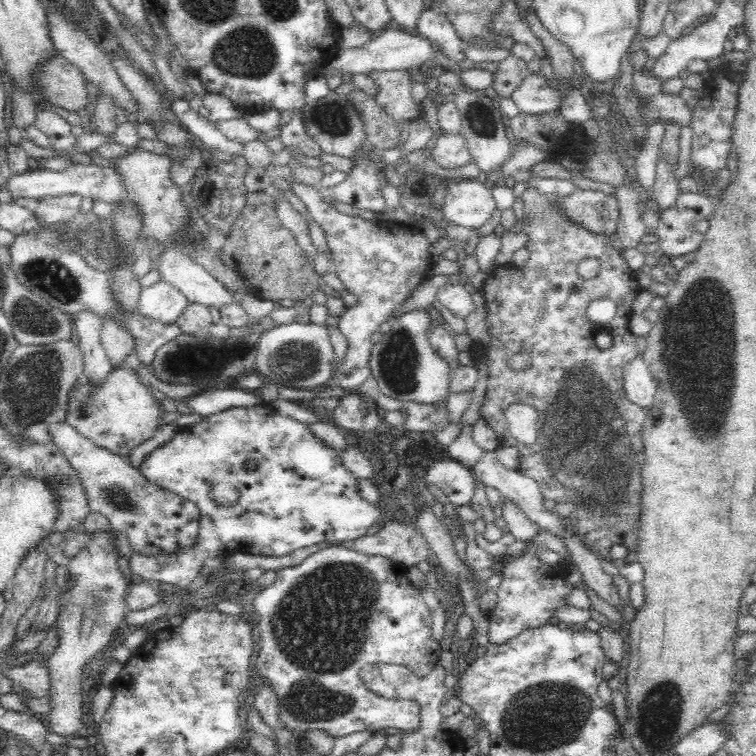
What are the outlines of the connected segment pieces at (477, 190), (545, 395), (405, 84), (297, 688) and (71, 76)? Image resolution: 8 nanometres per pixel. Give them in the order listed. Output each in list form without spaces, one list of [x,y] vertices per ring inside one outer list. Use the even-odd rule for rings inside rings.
[[[473,179],[446,181],[443,216],[449,223],[479,228],[496,209],[491,191]]]
[[[527,188],[523,192],[522,198],[525,201],[525,210],[531,214],[531,217],[529,218],[531,221],[529,222],[526,230],[526,232],[529,234],[529,243],[527,244],[527,249],[529,250],[529,259],[526,263],[526,266],[524,267],[524,270],[518,271],[518,269],[514,269],[512,266],[504,268],[500,267],[482,276],[478,280],[479,290],[482,292],[485,305],[487,306],[487,333],[491,337],[492,344],[492,346],[488,349],[487,355],[487,370],[490,373],[488,374],[486,397],[483,406],[481,407],[481,415],[488,426],[493,429],[493,432],[499,441],[499,445],[507,445],[512,442],[512,444],[519,450],[519,461],[521,465],[520,472],[524,476],[532,478],[532,480],[537,483],[543,498],[552,498],[557,502],[566,502],[574,506],[570,517],[565,519],[565,523],[570,523],[569,531],[573,532],[575,536],[582,535],[584,538],[586,538],[586,540],[588,540],[588,544],[590,544],[590,546],[598,547],[592,548],[592,550],[594,550],[594,554],[598,558],[611,560],[609,555],[610,547],[615,543],[623,543],[626,545],[626,547],[629,549],[628,556],[626,556],[623,560],[614,562],[615,566],[619,569],[623,566],[626,566],[627,564],[632,564],[633,562],[637,561],[638,544],[640,544],[640,522],[643,510],[642,505],[640,504],[640,494],[643,494],[642,470],[643,465],[645,464],[646,448],[644,447],[644,442],[642,439],[642,428],[646,422],[647,410],[643,410],[640,406],[636,407],[630,403],[625,396],[625,391],[623,390],[623,368],[629,362],[632,362],[632,359],[636,356],[636,354],[638,354],[638,351],[636,351],[636,337],[632,335],[630,331],[628,331],[628,327],[626,326],[626,322],[632,313],[630,310],[630,304],[632,304],[632,300],[636,298],[640,291],[638,281],[634,276],[634,272],[629,269],[623,255],[620,252],[614,250],[612,245],[610,245],[610,238],[590,234],[584,231],[584,229],[580,229],[580,227],[576,227],[576,225],[572,225],[572,223],[564,221],[564,219],[560,219],[556,213],[552,213],[551,210],[547,210],[549,208],[549,202],[547,201],[547,198],[544,196],[539,196],[538,193],[534,193],[534,191],[532,191],[530,188]],[[587,258],[592,258],[598,261],[598,265],[600,265],[596,277],[581,276],[581,274],[578,272],[578,265],[582,262],[582,260]],[[575,283],[578,286],[578,290],[575,293],[572,293],[571,287]],[[600,298],[609,298],[610,300],[613,300],[617,306],[614,318],[612,318],[612,320],[605,325],[596,325],[587,317],[588,303],[592,302],[592,300]],[[520,350],[527,350],[530,352],[533,356],[533,363],[531,364],[531,367],[524,373],[509,372],[508,365],[506,365],[506,360],[508,360],[508,356],[510,356],[510,354],[514,354],[514,352],[520,352]],[[512,404],[532,405],[533,408],[537,411],[537,438],[534,444],[530,446],[512,441],[511,437],[508,435],[506,410],[512,406]]]
[[[406,71],[370,72],[379,87],[377,103],[394,116],[399,125],[421,115],[411,97],[412,80]]]
[[[334,545],[306,558],[298,566],[287,566],[280,569],[277,571],[274,583],[264,587],[254,598],[254,614],[256,615],[256,612],[260,614],[260,630],[262,630],[261,648],[254,671],[266,680],[270,680],[270,688],[276,695],[276,700],[278,700],[278,721],[284,725],[286,730],[290,730],[290,734],[296,738],[297,745],[300,744],[300,738],[304,738],[304,734],[308,734],[310,730],[322,730],[331,737],[340,738],[353,732],[366,732],[371,735],[372,732],[380,732],[380,730],[388,730],[388,728],[396,728],[396,730],[407,732],[421,726],[421,706],[418,701],[414,698],[391,699],[378,696],[362,683],[359,673],[364,665],[398,663],[408,667],[418,676],[419,680],[424,680],[427,674],[438,664],[440,652],[443,650],[440,643],[432,638],[432,613],[425,603],[423,591],[412,584],[412,581],[406,577],[406,572],[407,567],[398,561],[391,561],[389,558],[378,555],[370,557],[347,550],[340,545]]]
[[[63,57],[54,58],[41,72],[43,96],[68,112],[80,112],[90,104],[88,79]]]

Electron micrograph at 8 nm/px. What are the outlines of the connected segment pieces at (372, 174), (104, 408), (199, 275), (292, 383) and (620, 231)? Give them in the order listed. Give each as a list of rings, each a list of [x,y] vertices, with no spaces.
[[[360,159],[344,181],[333,187],[334,197],[340,203],[350,204],[370,212],[386,211],[380,182],[372,165]]]
[[[126,368],[113,370],[108,377],[107,384],[94,394],[91,392],[91,388],[86,385],[86,381],[79,382],[77,391],[72,395],[67,423],[96,446],[104,447],[112,454],[129,460],[130,452],[136,446],[140,446],[146,440],[154,437],[156,429],[162,426],[162,412],[161,404],[150,394],[147,385],[144,385],[132,370]]]
[[[178,251],[161,254],[159,270],[162,279],[177,286],[191,303],[200,303],[221,312],[238,301],[237,294],[225,282]]]
[[[290,322],[261,328],[255,351],[254,367],[262,377],[277,385],[302,390],[322,389],[336,360],[327,325],[315,323]]]
[[[637,183],[633,187],[619,187],[617,202],[620,204],[620,216],[617,224],[617,236],[622,239],[623,248],[636,247],[651,237],[639,216],[638,196],[642,193]]]

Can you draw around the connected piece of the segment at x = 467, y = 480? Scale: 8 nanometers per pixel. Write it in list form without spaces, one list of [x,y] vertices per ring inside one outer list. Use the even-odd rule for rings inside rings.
[[[449,459],[435,462],[427,470],[426,483],[442,489],[454,506],[471,507],[477,487],[470,468]]]

